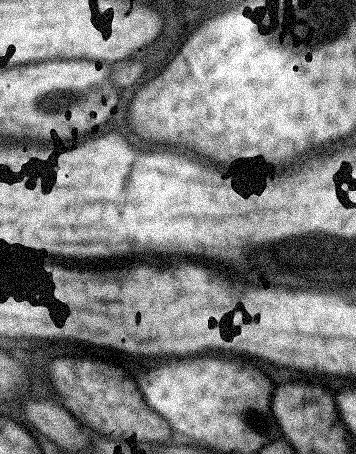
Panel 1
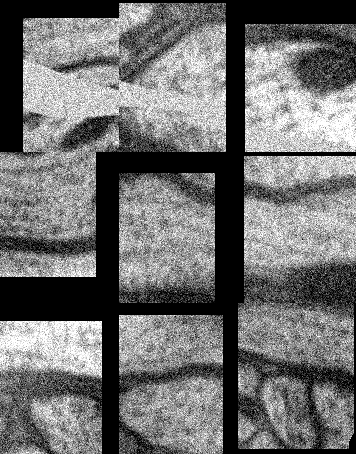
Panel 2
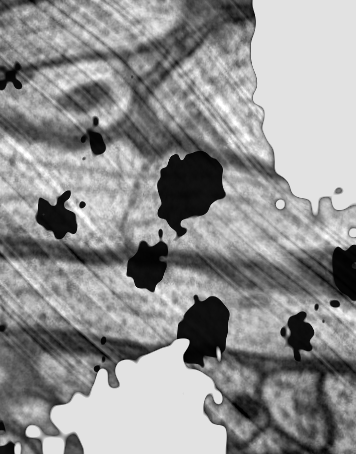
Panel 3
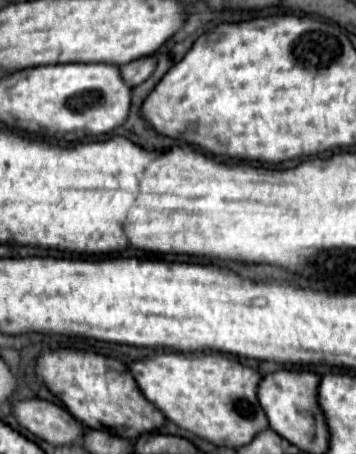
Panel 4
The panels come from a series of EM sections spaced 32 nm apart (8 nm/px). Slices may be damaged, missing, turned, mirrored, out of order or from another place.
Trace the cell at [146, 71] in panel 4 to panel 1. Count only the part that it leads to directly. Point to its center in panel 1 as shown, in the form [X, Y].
[125, 73]

